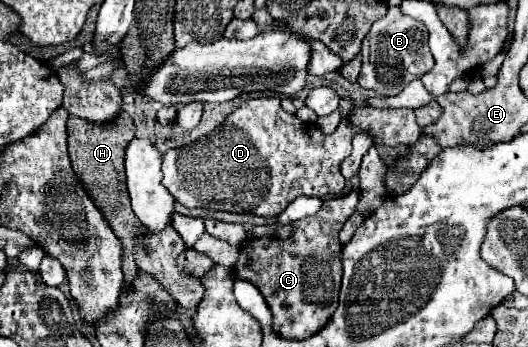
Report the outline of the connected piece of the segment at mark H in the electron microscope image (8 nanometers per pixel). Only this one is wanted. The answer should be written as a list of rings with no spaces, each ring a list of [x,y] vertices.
[[[122,109],[122,117],[112,121],[110,125],[90,125],[90,121],[82,121],[82,117],[68,117],[68,153],[72,161],[72,169],[76,177],[82,181],[84,189],[88,191],[94,205],[102,211],[106,221],[110,223],[114,235],[122,241],[124,255],[122,255],[122,271],[126,283],[130,283],[138,271],[132,259],[132,247],[138,243],[136,233],[142,231],[142,223],[134,217],[130,207],[128,191],[126,191],[126,177],[124,177],[124,149],[134,139],[134,123],[130,115]]]

